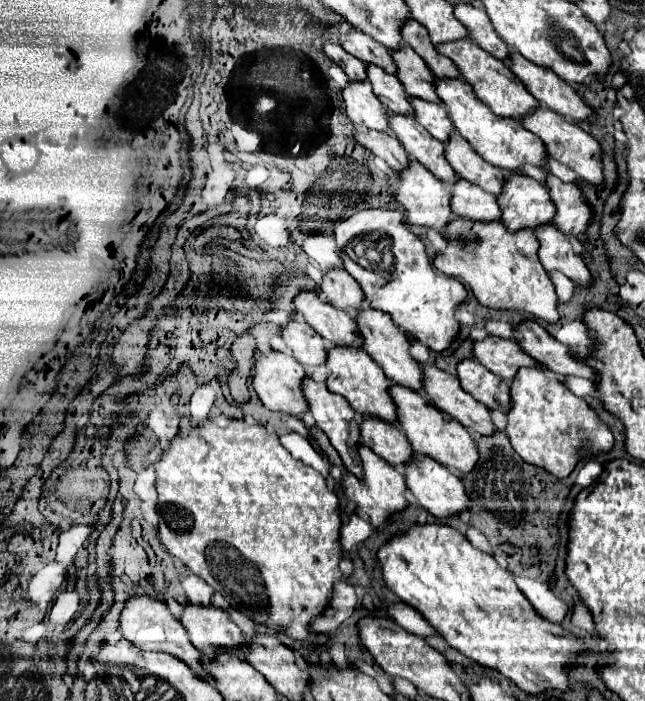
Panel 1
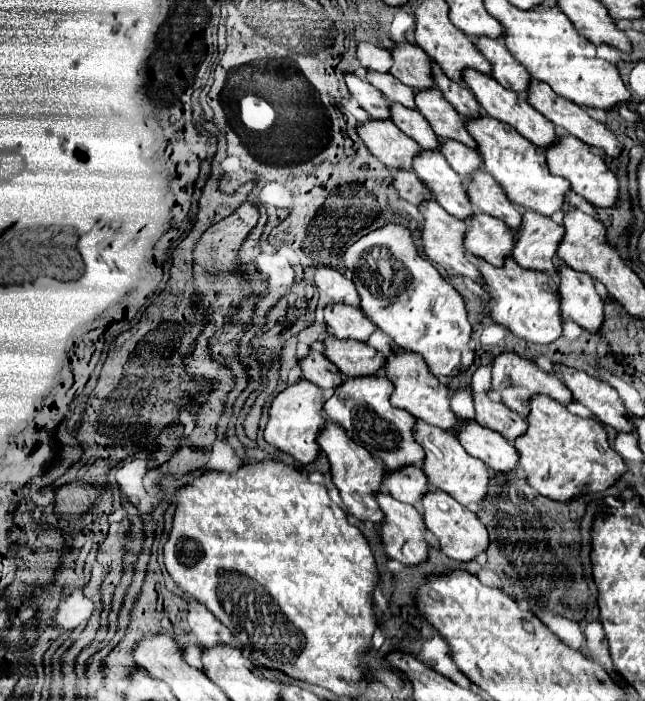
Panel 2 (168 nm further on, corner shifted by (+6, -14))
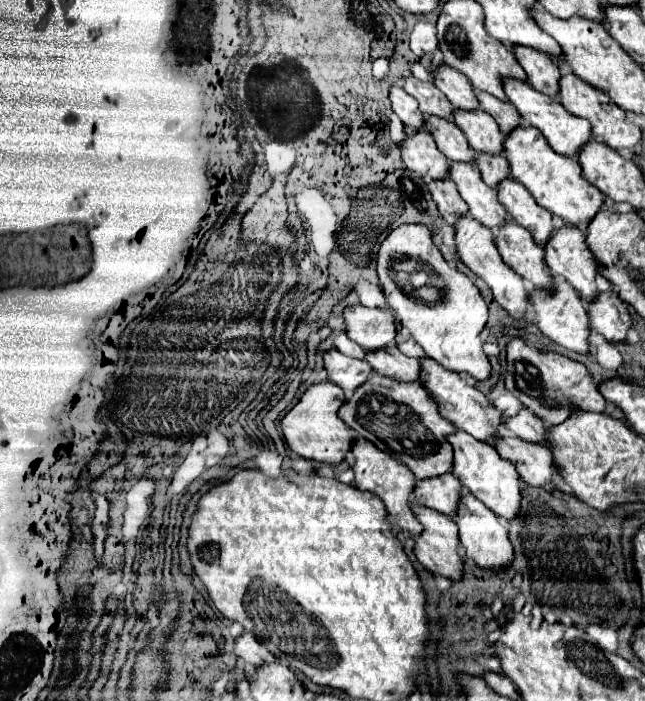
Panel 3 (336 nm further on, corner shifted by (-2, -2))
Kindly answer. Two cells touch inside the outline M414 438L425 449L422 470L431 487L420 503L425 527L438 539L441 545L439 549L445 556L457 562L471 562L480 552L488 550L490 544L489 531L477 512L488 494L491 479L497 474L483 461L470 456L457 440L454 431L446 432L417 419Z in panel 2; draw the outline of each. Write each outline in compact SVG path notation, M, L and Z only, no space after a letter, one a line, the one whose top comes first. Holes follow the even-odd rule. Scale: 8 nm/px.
M417 419L414 427L414 438L425 449L426 456L422 470L425 471L431 490L442 490L442 492L455 498L465 508L478 512L488 494L491 479L497 474L491 471L483 461L470 456L457 440L454 431L446 432Z
M430 490L422 498L420 508L425 527L438 539L439 545L441 545L439 549L445 556L457 562L466 563L475 560L480 552L488 550L489 531L481 522L478 513L465 508L446 492Z

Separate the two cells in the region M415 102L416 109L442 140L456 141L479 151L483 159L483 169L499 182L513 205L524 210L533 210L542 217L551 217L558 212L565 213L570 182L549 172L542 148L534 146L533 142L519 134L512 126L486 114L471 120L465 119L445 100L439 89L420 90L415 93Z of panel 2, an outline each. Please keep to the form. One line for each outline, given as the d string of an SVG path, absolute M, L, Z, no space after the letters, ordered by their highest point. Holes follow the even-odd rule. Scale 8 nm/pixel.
M439 89L415 93L416 109L444 141L456 141L469 148L478 148L476 139L468 131L467 121L452 104L445 100Z
M486 114L466 121L468 131L477 141L476 150L483 159L483 169L499 182L513 205L524 210L533 210L542 217L551 217L558 212L565 213L570 182L549 172L545 151L542 148L534 146L533 142L519 134L512 126Z

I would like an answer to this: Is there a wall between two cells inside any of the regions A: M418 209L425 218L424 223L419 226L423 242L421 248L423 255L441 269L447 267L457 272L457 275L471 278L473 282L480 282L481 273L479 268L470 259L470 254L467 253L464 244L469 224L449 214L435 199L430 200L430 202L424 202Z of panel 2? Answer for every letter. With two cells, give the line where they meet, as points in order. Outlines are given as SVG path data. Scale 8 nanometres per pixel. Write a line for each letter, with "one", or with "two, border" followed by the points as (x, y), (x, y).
A: one

